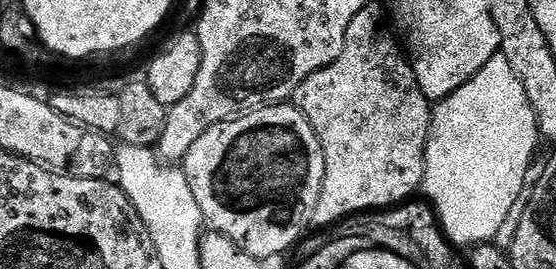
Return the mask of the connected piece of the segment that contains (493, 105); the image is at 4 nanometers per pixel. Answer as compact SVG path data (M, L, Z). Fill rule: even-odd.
M501 53L492 56L488 65L476 73L476 77L469 79L460 89L456 89L456 93L433 108L430 137L426 140L424 192L431 199L429 202L436 212L442 232L455 248L473 249L497 240L500 225L504 225L512 205L516 205L516 197L520 197L527 186L526 174L530 171L530 162L534 159L538 143L538 122L528 101L528 93L524 91L516 69L508 65L508 57Z

